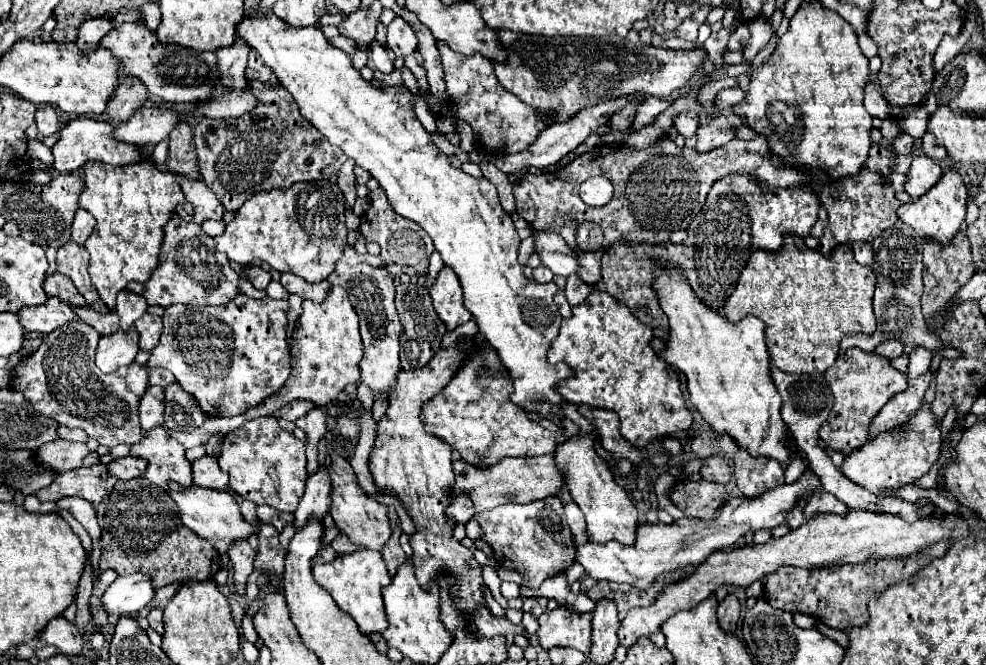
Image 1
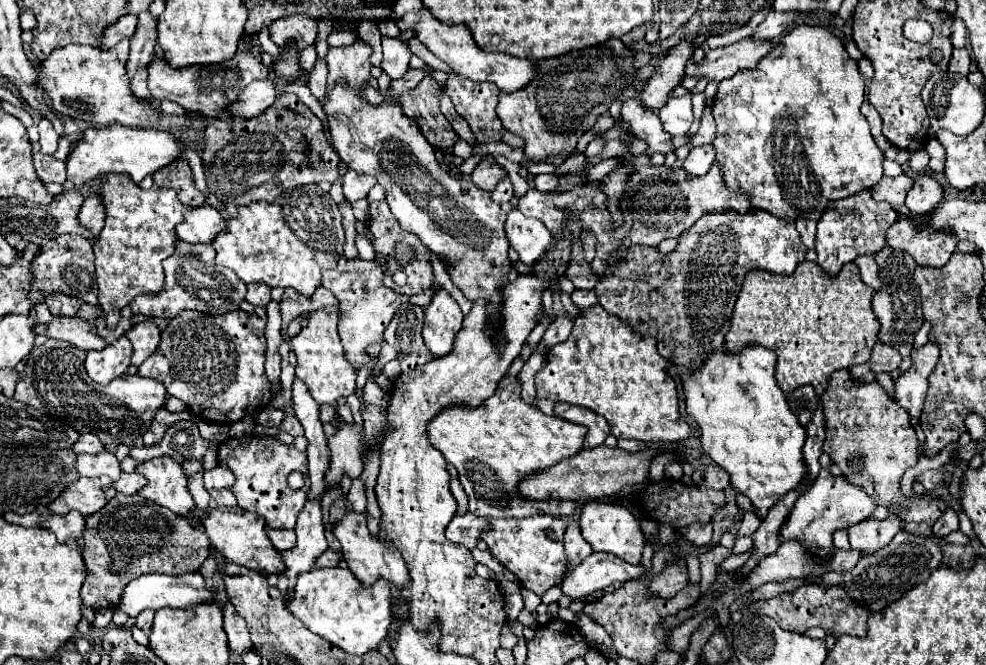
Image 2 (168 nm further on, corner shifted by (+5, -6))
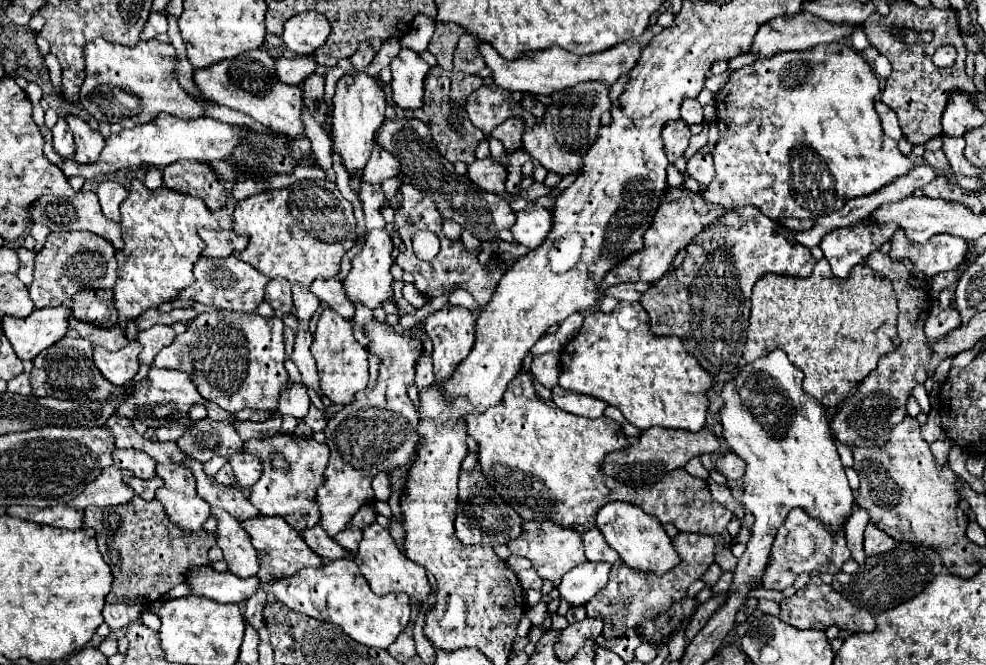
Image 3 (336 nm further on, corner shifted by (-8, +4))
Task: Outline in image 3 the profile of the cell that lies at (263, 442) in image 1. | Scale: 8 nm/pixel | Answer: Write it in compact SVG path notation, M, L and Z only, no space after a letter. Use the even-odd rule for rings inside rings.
M278 434L266 440L250 440L244 444L246 452L256 452L264 460L264 472L260 480L250 488L250 502L264 516L282 516L296 532L304 532L306 528L318 526L318 504L314 500L316 488L322 484L322 472L328 466L330 450L326 444L318 444L314 438L294 436L294 434ZM272 452L282 452L286 462L290 464L286 470L274 470L270 466Z

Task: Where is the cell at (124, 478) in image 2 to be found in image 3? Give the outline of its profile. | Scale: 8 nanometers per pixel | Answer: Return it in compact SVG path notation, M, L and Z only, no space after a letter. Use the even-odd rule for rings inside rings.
M154 476L154 478L150 478L150 480L142 480L142 478L130 478L128 480L128 484L130 484L130 488L134 488L134 492L138 494L138 496L142 496L144 500L154 500L154 492L162 486L162 480L158 478L158 476Z

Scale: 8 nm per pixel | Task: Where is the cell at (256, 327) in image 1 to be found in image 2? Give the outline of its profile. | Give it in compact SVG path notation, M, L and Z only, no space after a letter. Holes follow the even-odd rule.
M183 310L181 314L177 314L177 318L169 320L167 328L161 332L159 348L143 362L143 366L139 366L139 374L161 382L167 388L167 392L183 400L197 418L205 418L217 424L237 422L249 414L257 414L273 398L271 382L263 368L265 364L263 330L265 330L263 318L243 310L233 310L229 314L217 316L217 320L211 324L211 332L205 332L205 314Z

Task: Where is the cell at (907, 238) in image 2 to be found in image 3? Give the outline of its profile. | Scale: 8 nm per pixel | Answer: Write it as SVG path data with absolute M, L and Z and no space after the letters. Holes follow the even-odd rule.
M900 230L894 232L890 244L892 260L902 262L902 258L908 258L912 266L926 278L934 278L936 274L946 270L956 270L968 252L968 242L958 240L954 236L932 236L930 242L924 246L908 246L910 240Z

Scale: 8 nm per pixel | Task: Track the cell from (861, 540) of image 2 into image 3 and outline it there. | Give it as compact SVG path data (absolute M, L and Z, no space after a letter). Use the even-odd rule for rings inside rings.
M868 524L864 530L864 552L866 556L876 556L882 552L890 552L894 548L894 540L886 536L886 532L878 530L874 524Z

